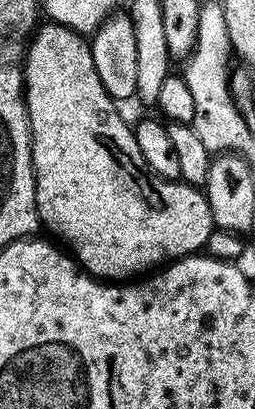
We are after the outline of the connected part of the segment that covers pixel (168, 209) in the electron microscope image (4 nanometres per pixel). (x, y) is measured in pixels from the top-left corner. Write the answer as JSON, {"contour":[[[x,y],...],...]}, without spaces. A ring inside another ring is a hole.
{"contour":[[[52,20],[46,23],[46,26],[45,23],[38,25],[33,37],[29,39],[23,67],[25,107],[29,117],[29,139],[33,157],[33,175],[37,185],[37,216],[40,225],[44,229],[46,226],[54,234],[52,237],[67,247],[68,253],[77,259],[77,265],[82,270],[98,280],[133,280],[162,264],[168,264],[178,258],[188,258],[191,254],[204,251],[208,247],[211,232],[216,229],[209,201],[205,199],[204,193],[198,187],[188,186],[183,181],[169,182],[151,173],[149,165],[143,160],[143,152],[139,152],[139,144],[133,135],[133,126],[121,119],[121,114],[117,111],[118,103],[107,92],[107,88],[103,88],[103,80],[99,80],[99,72],[95,72],[93,48],[87,41],[86,35],[76,34],[71,28]]]}

